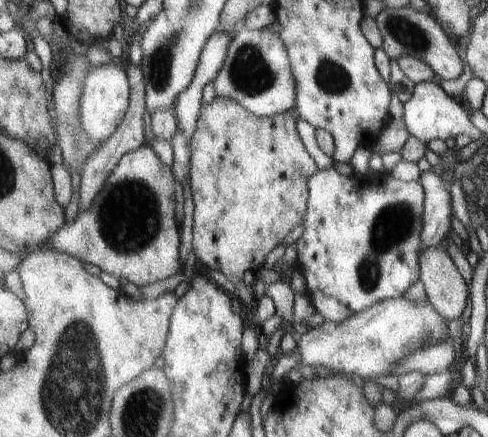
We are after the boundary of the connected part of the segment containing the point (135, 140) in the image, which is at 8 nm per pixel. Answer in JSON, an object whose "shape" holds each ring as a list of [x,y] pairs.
{"shape":[[[142,62],[139,65],[129,63],[126,69],[131,84],[131,108],[128,109],[127,116],[120,123],[119,129],[105,143],[102,143],[95,153],[87,158],[87,162],[80,173],[80,208],[82,211],[89,211],[92,208],[98,194],[106,186],[109,176],[114,172],[122,158],[146,145],[146,142],[144,142],[144,112],[147,108],[147,84]]]}

